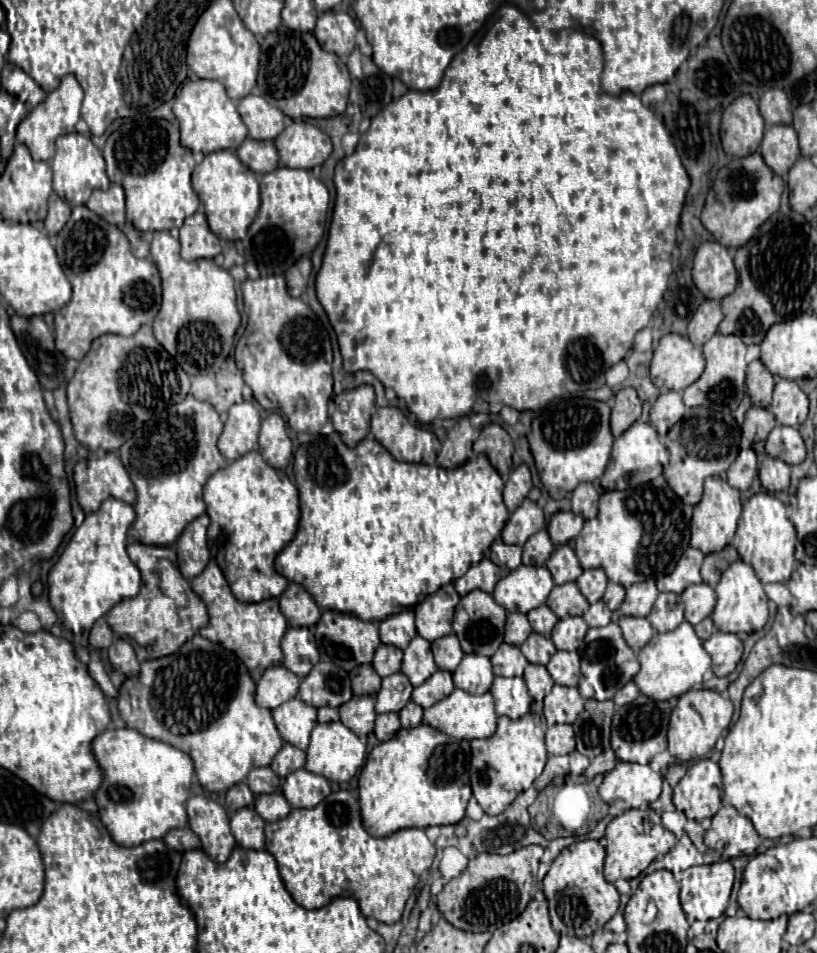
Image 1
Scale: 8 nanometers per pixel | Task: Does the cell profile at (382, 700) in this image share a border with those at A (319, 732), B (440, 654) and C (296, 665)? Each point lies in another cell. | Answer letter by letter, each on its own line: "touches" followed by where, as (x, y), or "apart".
A: apart
B: apart
C: apart

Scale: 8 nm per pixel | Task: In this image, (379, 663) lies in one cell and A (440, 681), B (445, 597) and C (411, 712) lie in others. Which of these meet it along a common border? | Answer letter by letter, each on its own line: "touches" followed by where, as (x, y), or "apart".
A: apart
B: apart
C: apart

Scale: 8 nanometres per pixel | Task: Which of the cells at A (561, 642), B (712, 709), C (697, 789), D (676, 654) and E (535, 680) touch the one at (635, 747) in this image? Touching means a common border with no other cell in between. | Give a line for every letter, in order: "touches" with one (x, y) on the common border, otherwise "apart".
A: apart
B: touches (668, 726)
C: apart
D: touches (655, 698)
E: apart

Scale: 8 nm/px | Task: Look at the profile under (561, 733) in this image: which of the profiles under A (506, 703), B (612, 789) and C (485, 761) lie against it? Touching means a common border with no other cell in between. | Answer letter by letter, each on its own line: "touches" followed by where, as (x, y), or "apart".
A: apart
B: apart
C: touches (546, 750)

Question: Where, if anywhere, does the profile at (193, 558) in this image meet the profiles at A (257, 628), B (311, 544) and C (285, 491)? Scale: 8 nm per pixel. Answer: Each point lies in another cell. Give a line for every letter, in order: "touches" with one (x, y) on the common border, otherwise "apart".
A: touches (202, 571)
B: apart
C: touches (206, 535)

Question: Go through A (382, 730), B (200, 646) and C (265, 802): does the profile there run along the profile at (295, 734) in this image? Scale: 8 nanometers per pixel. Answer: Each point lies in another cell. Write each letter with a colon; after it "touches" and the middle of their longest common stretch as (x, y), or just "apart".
A: apart
B: touches (277, 727)
C: apart

